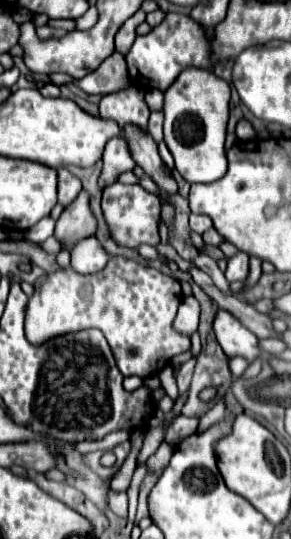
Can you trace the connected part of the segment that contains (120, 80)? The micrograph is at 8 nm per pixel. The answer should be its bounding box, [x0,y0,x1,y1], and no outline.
[50,51,130,95]

